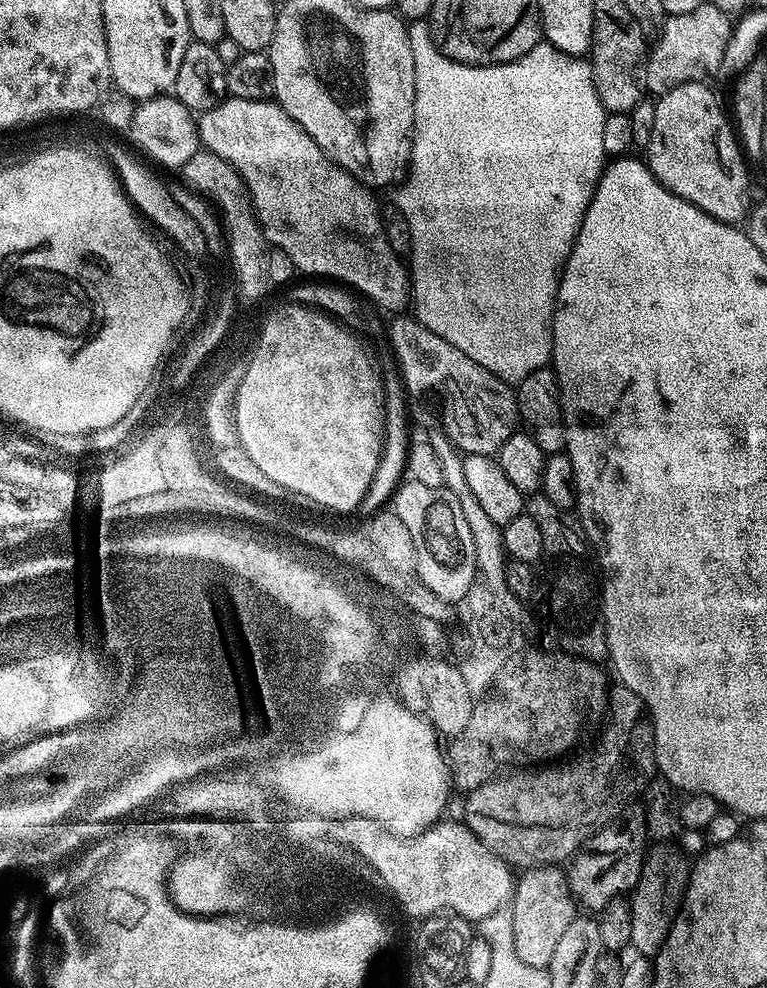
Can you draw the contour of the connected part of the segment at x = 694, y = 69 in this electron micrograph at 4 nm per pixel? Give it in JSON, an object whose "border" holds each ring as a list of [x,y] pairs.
{"border":[[[701,2],[686,14],[669,15],[659,25],[660,37],[656,45],[651,45],[644,61],[645,89],[653,97],[659,98],[683,84],[707,81],[707,76],[715,74],[722,62],[733,25],[729,13],[718,10],[718,6],[710,2]]]}

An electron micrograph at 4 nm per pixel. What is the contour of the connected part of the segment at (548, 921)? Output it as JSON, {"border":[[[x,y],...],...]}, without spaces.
{"border":[[[533,866],[523,873],[521,880],[519,877],[515,881],[512,889],[507,909],[508,920],[512,923],[512,952],[516,955],[513,957],[526,966],[547,969],[554,942],[578,912],[565,875],[556,868],[559,867]]]}

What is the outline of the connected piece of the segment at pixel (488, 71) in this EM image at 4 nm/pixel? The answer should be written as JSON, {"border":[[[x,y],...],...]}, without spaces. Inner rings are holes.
{"border":[[[424,18],[411,21],[408,24],[410,50],[414,53],[414,76],[416,82],[414,118],[416,119],[416,123],[412,137],[410,167],[406,173],[406,179],[399,185],[398,191],[400,193],[394,196],[395,204],[400,207],[402,214],[406,214],[406,222],[410,222],[410,234],[412,235],[412,251],[410,253],[410,304],[411,307],[416,307],[416,312],[414,311],[415,319],[427,326],[434,334],[438,334],[438,338],[446,338],[446,342],[450,342],[450,346],[458,346],[458,350],[462,350],[462,354],[466,354],[466,358],[474,358],[474,362],[478,362],[478,366],[490,370],[490,374],[494,374],[500,380],[506,380],[509,384],[516,386],[519,385],[521,380],[525,380],[530,374],[534,374],[534,370],[545,367],[552,358],[552,316],[556,313],[556,292],[560,289],[560,273],[564,270],[564,263],[568,261],[568,255],[572,253],[576,235],[582,226],[586,210],[596,193],[596,184],[600,181],[600,175],[606,167],[606,153],[602,146],[602,126],[604,125],[604,117],[606,115],[604,104],[600,101],[600,95],[594,86],[592,65],[587,59],[571,56],[562,50],[558,50],[552,44],[541,42],[535,44],[525,56],[517,60],[512,60],[508,64],[482,64],[479,66],[475,64],[462,64],[459,60],[452,60],[451,57],[444,54],[441,45],[437,41],[435,44],[428,37],[428,28],[430,32],[429,21]]]}

